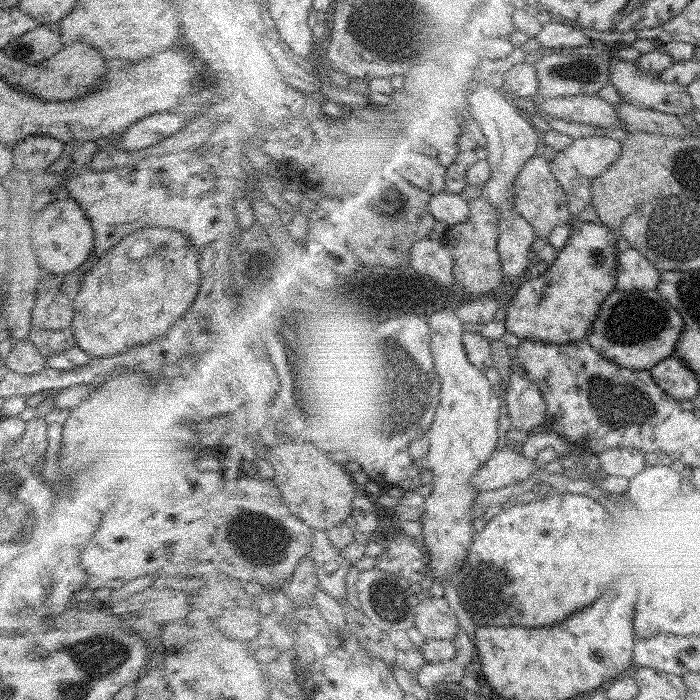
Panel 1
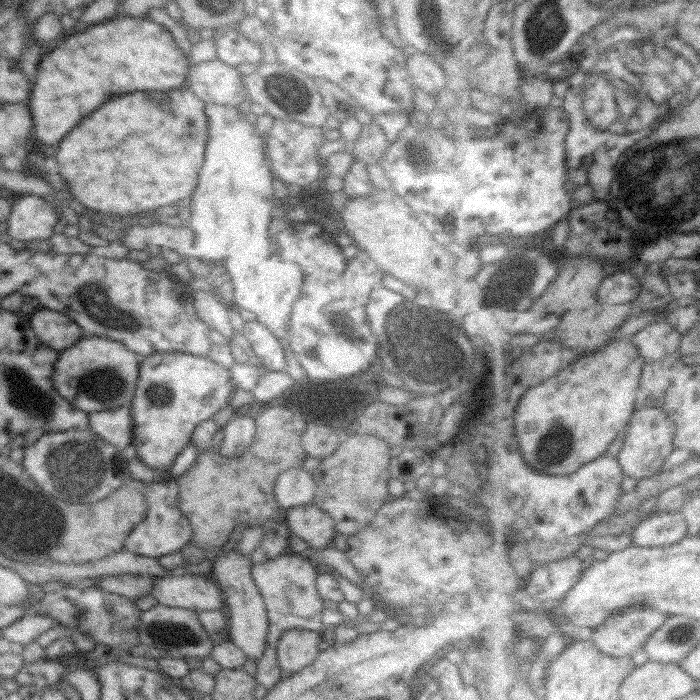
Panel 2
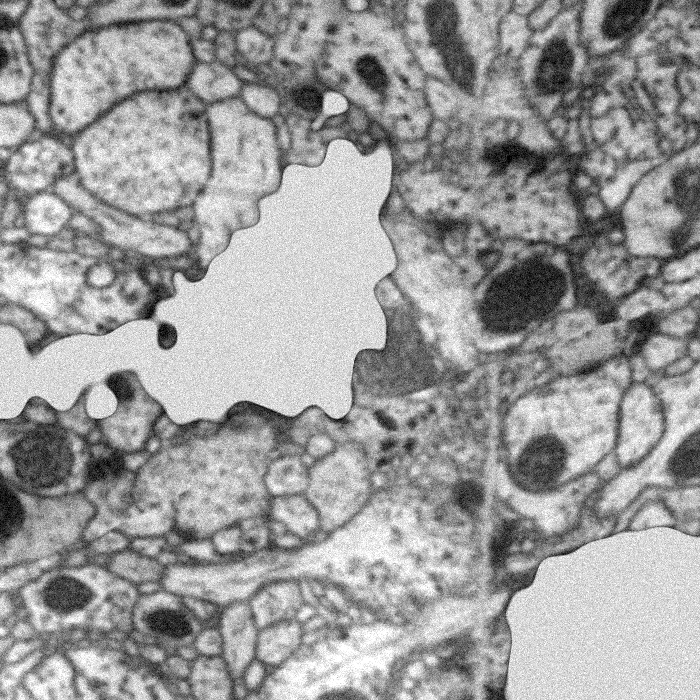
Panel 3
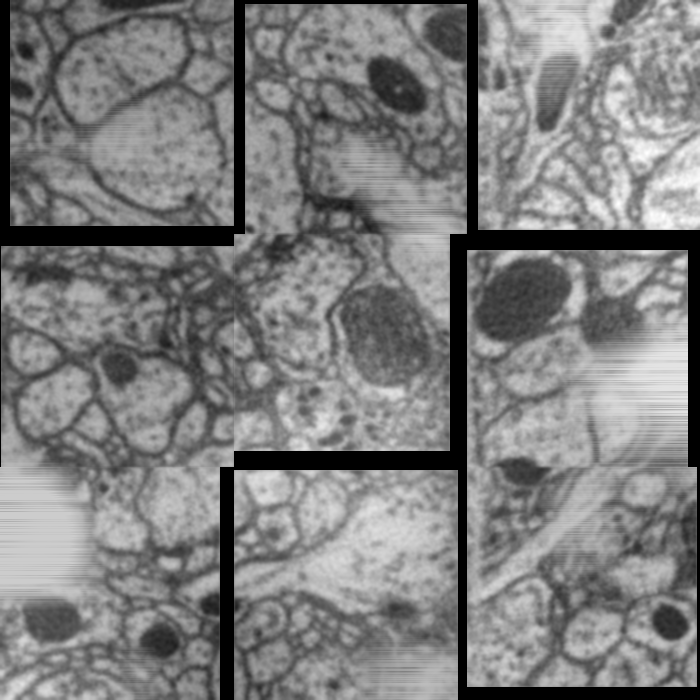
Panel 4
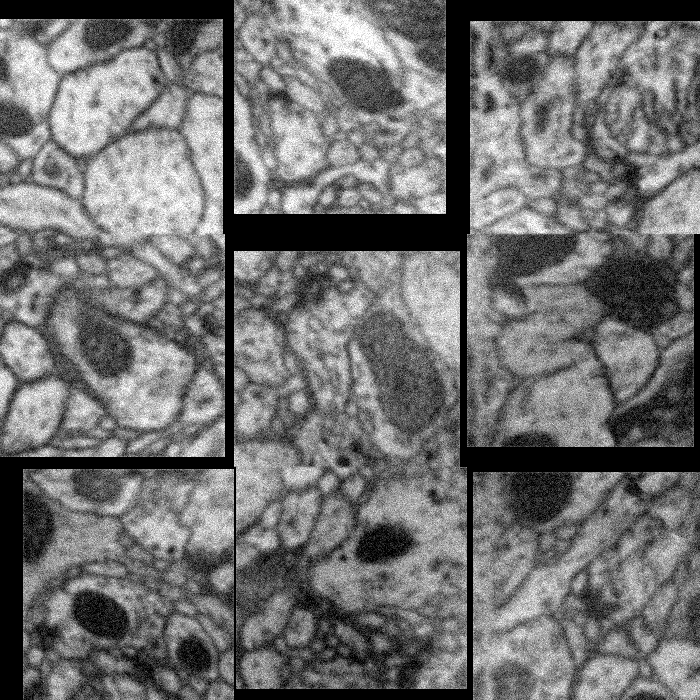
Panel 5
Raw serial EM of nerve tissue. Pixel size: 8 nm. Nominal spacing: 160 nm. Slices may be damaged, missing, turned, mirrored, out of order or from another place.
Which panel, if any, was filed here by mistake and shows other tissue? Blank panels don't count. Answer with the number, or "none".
none

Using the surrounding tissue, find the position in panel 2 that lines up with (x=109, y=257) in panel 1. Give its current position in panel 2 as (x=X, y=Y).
(x=603, y=434)

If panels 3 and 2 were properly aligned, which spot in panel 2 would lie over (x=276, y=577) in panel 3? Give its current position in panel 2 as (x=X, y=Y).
(x=291, y=587)

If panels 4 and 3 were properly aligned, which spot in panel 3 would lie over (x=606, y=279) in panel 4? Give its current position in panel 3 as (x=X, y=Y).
(x=608, y=281)

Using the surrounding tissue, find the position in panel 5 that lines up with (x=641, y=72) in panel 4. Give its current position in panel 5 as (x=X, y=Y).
(x=637, y=95)

